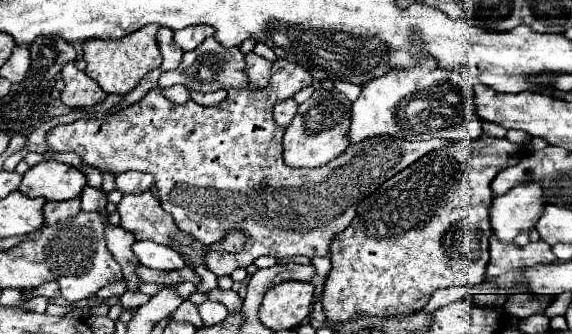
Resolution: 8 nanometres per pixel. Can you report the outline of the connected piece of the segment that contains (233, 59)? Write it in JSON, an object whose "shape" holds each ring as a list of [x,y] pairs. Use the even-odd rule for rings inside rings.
{"shape":[[[215,38],[205,40],[201,46],[197,46],[191,52],[183,54],[183,62],[179,64],[179,68],[163,72],[159,76],[159,86],[161,88],[169,88],[173,84],[183,84],[189,90],[201,90],[201,92],[213,92],[217,88],[247,88],[249,80],[245,76],[245,62],[243,62],[243,52],[233,46],[233,48],[225,48],[223,44],[217,44]]]}

